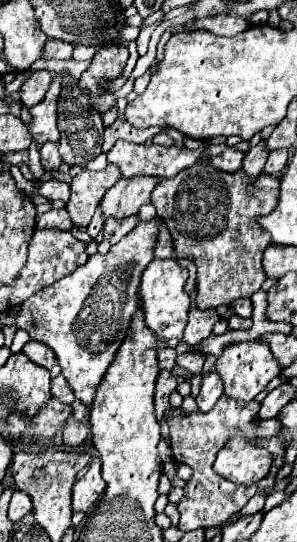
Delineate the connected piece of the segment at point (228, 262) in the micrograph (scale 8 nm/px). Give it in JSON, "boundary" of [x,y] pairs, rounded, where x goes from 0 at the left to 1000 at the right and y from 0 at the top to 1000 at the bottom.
{"boundary":[[[650,304],[636,308],[636,334],[589,334],[589,345],[562,338],[535,334],[508,356],[508,375],[576,426],[589,470],[643,478],[663,493],[657,563],[670,570],[724,570],[872,537],[899,515],[879,478],[912,435],[879,426],[865,400],[926,386],[939,330],[879,319],[838,334],[818,315],[785,323],[710,304]]]}

